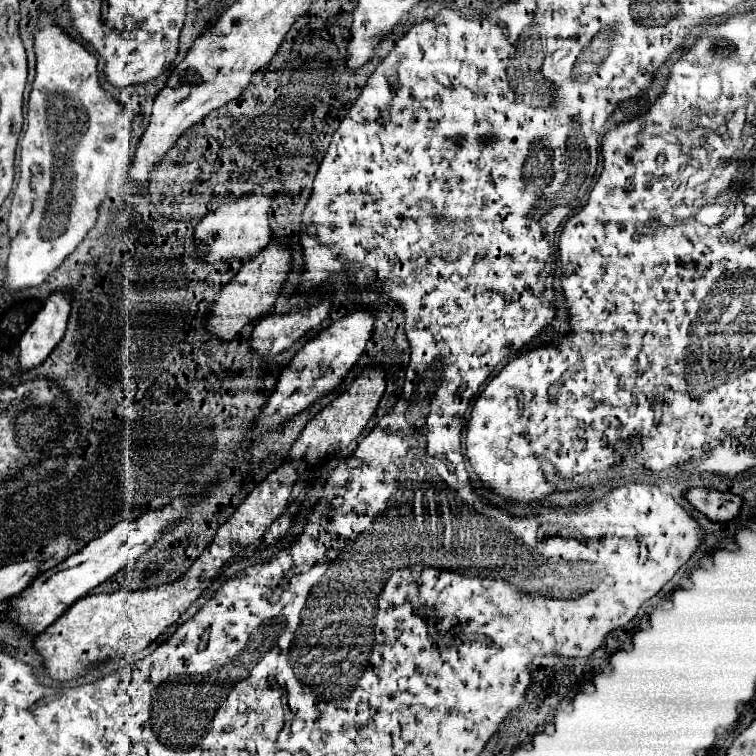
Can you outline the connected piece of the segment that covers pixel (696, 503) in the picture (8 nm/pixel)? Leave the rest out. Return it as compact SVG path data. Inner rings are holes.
M689 488L683 496L711 522L727 522L735 518L741 508L741 498L733 492L719 492L713 488Z

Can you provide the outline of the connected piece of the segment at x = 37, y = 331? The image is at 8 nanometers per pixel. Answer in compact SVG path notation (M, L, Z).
M53 292L41 312L35 316L33 324L25 330L19 342L17 370L27 372L43 364L49 352L59 344L65 334L67 318L69 318L69 296L63 292Z

